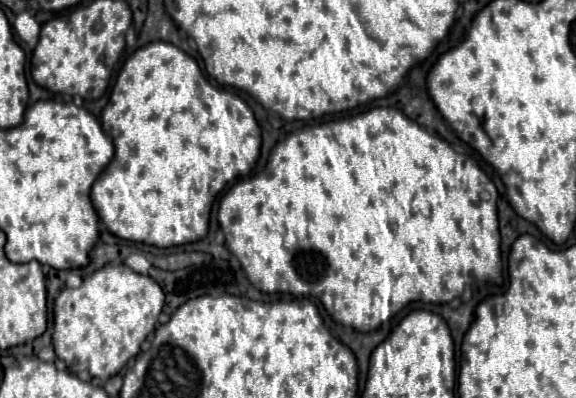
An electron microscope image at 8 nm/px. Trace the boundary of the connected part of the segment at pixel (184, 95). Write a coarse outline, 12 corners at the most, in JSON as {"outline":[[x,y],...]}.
{"outline":[[166,41],[102,109],[90,199],[116,237],[172,247],[260,155],[250,107]]}

